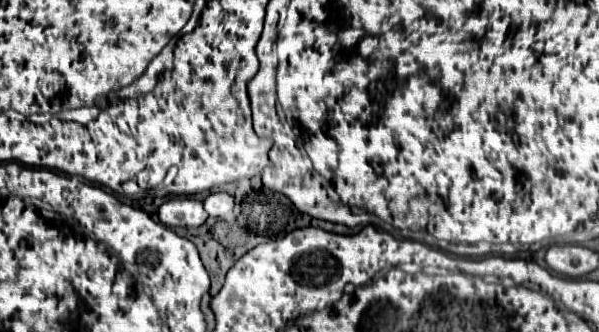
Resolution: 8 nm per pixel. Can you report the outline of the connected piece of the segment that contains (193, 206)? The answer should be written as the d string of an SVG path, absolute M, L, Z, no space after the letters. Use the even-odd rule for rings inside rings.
M170 199L158 209L158 219L166 227L200 227L206 217L202 203L192 199Z

